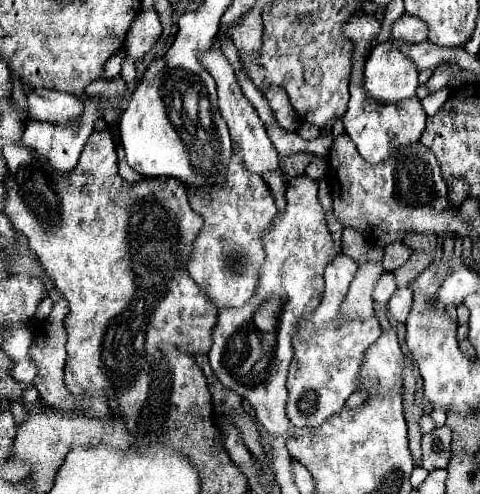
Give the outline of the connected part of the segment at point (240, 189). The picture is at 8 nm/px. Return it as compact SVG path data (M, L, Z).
M237 148L233 152L233 158L231 158L231 164L229 164L229 170L227 170L227 184L223 188L215 188L213 192L211 190L203 192L199 188L187 186L187 190L189 190L191 206L205 220L199 236L193 242L193 258L189 262L189 274L195 278L199 288L207 294L207 298L217 308L239 308L239 306L243 306L251 300L251 296L255 294L255 288L257 288L259 268L265 260L263 234L265 234L267 226L271 224L273 216L277 214L275 198L273 198L269 186L265 184L265 180L261 176L251 176L243 168L243 164L239 164L239 150Z

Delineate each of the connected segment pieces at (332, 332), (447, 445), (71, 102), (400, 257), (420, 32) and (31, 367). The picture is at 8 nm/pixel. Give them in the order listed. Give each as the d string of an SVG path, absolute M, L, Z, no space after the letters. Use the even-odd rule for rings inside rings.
M337 244L335 260L325 268L325 298L319 308L311 314L305 326L299 328L299 334L293 340L295 356L289 368L287 378L287 416L295 426L311 426L319 428L329 416L337 414L345 400L359 390L359 364L363 362L363 352L381 336L379 320L375 316L363 320L349 320L347 324L335 324L335 316L339 316L339 304L347 294L347 288L357 272L357 264L345 256Z
M447 426L435 428L429 434L423 434L423 440L421 440L421 466L425 470L447 468L449 456L451 456L451 430Z
M31 90L29 96L29 118L51 124L71 124L83 114L81 98L59 92L59 90Z
M393 242L393 244L389 244L387 248L385 248L385 256L383 256L383 268L387 270L387 272L393 272L393 270L397 270L407 258L411 256L411 248L409 246L405 246L403 242Z
M404 14L393 24L391 36L403 38L405 42L423 42L427 40L427 26L421 22L421 19Z
M23 360L23 362L17 362L15 368L13 368L13 378L17 382L23 382L23 384L33 384L35 376L37 376L37 366L33 360Z

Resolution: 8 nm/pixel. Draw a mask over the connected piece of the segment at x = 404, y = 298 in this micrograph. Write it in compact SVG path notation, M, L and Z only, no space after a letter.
M399 288L387 304L387 310L389 310L391 318L395 318L397 322L405 322L409 312L411 312L411 302L413 302L411 288Z

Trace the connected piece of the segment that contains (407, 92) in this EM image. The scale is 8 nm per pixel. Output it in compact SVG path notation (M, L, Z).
M377 44L365 62L363 88L367 96L381 104L413 98L417 90L417 66L393 44Z

